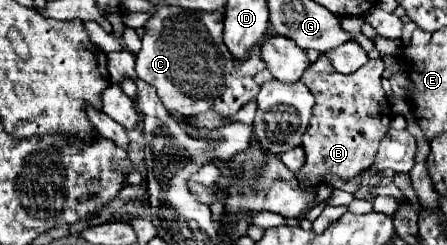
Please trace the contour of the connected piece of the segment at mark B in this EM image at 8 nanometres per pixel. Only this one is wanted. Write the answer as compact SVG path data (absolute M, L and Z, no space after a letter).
M320 54L320 58L306 68L306 72L302 74L302 82L316 96L316 104L312 108L308 128L302 136L302 148L306 152L306 164L298 172L298 180L302 180L304 184L310 184L310 186L316 186L316 184L320 184L324 174L336 174L340 178L354 178L362 170L366 170L374 164L380 140L390 130L390 122L392 122L390 102L388 102L386 92L382 88L382 72L384 72L384 62L382 62L382 58L378 58L378 60L368 60L356 72L344 76L344 74L338 74L332 70L332 64L330 64L326 54Z

